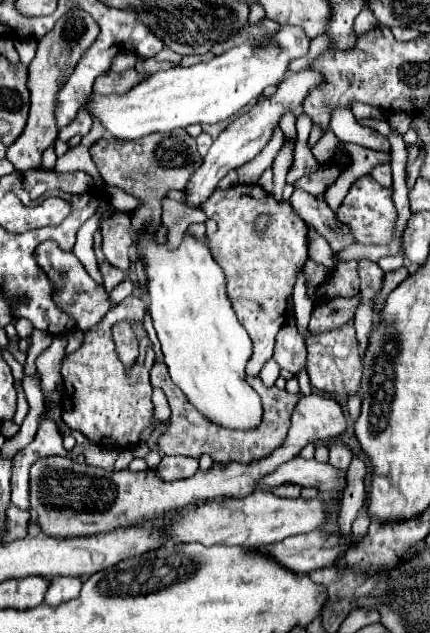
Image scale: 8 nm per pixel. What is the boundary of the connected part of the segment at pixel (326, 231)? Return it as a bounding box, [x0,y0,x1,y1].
[290,189,356,251]

